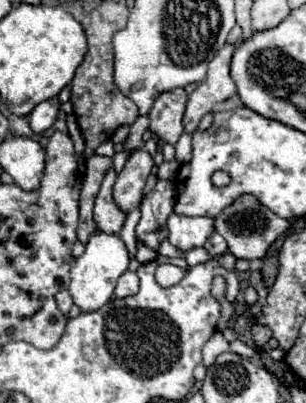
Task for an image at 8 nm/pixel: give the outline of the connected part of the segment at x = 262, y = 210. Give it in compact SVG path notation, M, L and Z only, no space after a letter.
M250 195L238 199L234 205L224 209L216 217L216 233L220 233L228 241L230 253L238 259L248 259L248 261L262 259L266 255L270 243L278 235L282 235L288 227L290 227L288 219L282 219L282 217L274 215L270 209L266 209L262 203L254 201L254 197L250 197Z

